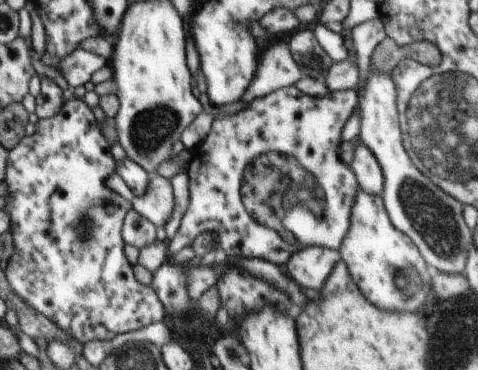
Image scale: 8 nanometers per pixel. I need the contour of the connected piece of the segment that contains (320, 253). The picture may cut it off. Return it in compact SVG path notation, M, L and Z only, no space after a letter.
M320 246L303 247L291 255L287 263L288 274L303 288L321 290L339 259L338 250Z

